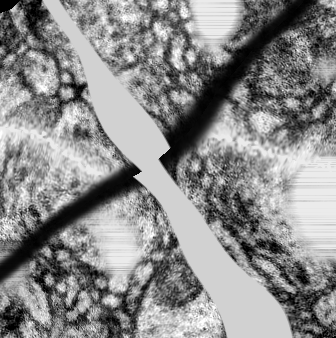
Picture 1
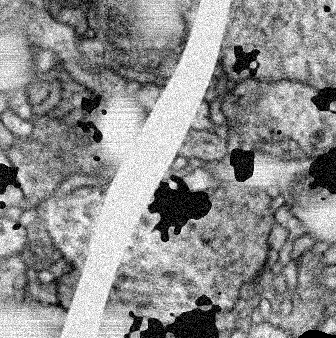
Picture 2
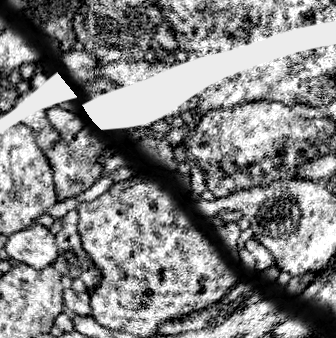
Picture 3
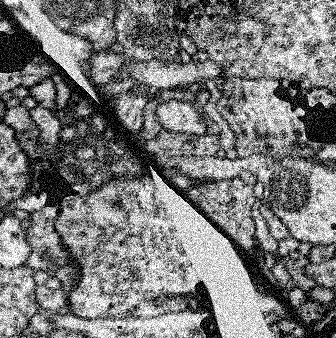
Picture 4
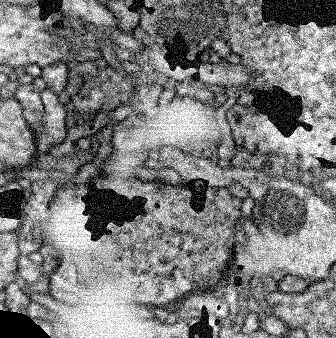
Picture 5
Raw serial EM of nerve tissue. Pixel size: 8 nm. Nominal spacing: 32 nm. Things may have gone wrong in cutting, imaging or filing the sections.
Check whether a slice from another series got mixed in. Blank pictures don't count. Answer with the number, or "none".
none

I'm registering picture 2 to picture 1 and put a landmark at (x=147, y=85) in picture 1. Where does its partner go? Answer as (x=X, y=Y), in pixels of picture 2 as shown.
(x=35, y=170)

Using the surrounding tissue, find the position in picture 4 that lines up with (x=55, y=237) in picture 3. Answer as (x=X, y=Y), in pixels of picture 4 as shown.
(x=27, y=233)

